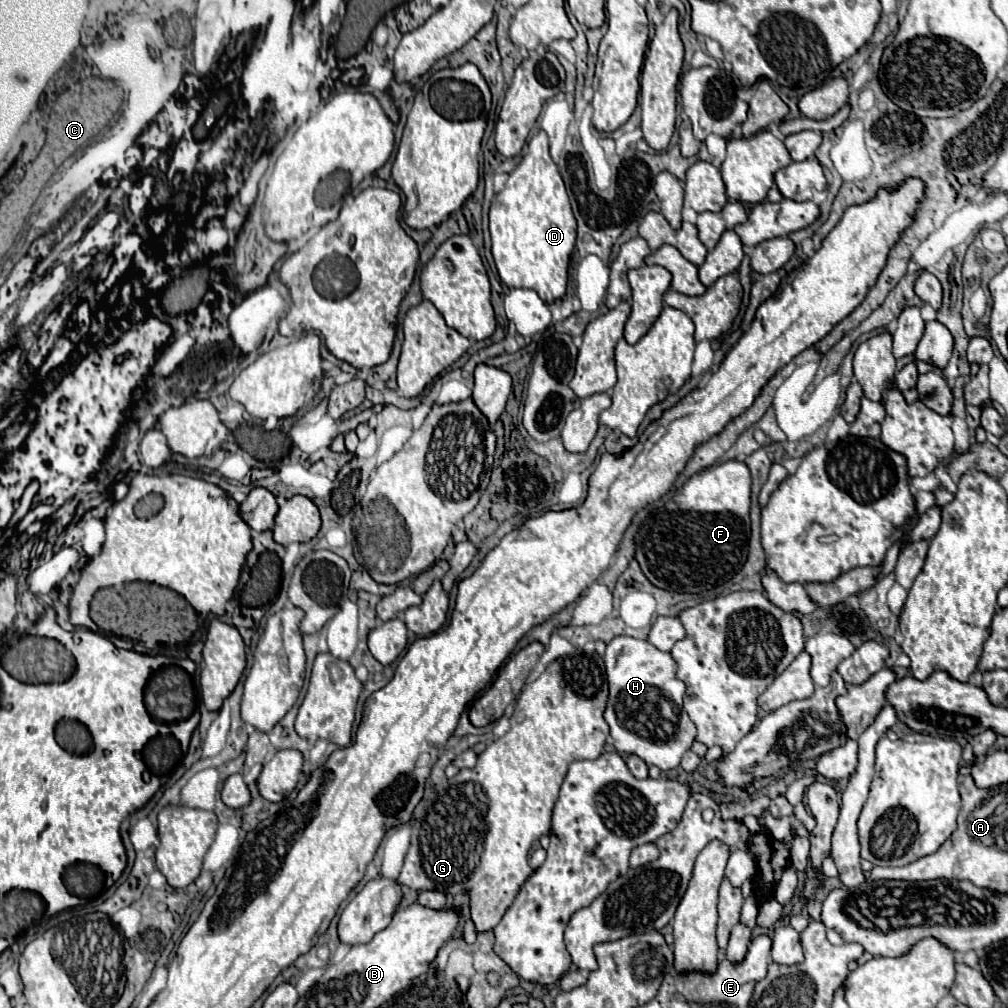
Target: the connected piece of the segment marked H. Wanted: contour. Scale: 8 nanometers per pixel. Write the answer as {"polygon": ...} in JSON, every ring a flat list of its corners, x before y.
{"polygon":[[617,636,607,644,603,660,609,682,605,720,617,752,637,754,643,762,655,764,661,770,677,768,681,756,695,740,695,724,683,710,685,684,675,676,673,656,657,650,647,640]]}

